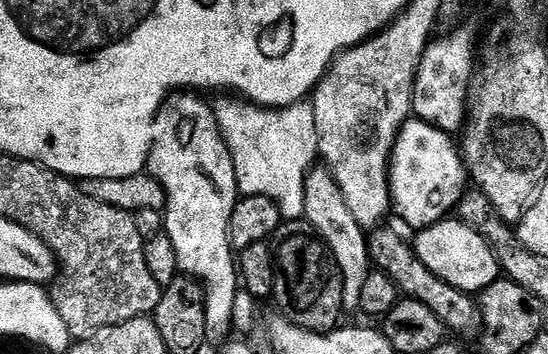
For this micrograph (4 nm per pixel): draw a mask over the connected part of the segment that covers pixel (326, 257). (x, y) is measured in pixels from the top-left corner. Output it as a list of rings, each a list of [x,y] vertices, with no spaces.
[[[307,220],[281,221],[274,235],[274,253],[276,256],[274,299],[276,298],[277,304],[280,305],[279,313],[294,324],[319,334],[327,334],[328,331],[337,329],[341,325],[340,314],[345,313],[342,272],[334,260],[332,249],[320,239],[316,229]]]

